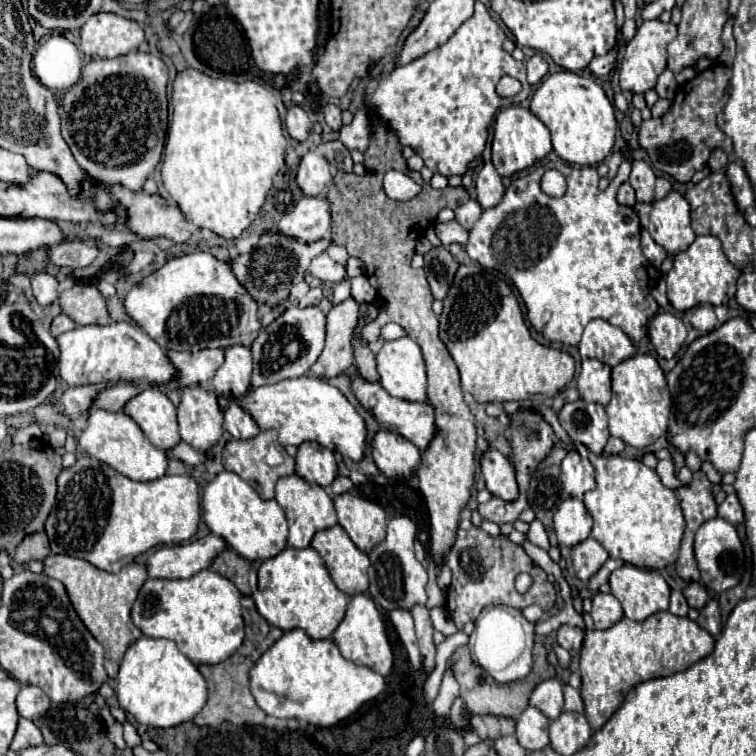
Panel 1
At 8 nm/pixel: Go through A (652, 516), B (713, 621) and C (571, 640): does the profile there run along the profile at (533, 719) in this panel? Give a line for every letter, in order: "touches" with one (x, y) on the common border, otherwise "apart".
A: apart
B: apart
C: apart

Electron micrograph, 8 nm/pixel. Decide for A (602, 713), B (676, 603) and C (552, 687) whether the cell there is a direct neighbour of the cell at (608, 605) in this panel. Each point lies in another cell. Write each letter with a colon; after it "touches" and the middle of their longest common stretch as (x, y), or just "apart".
A: touches (609, 626)
B: apart
C: apart

